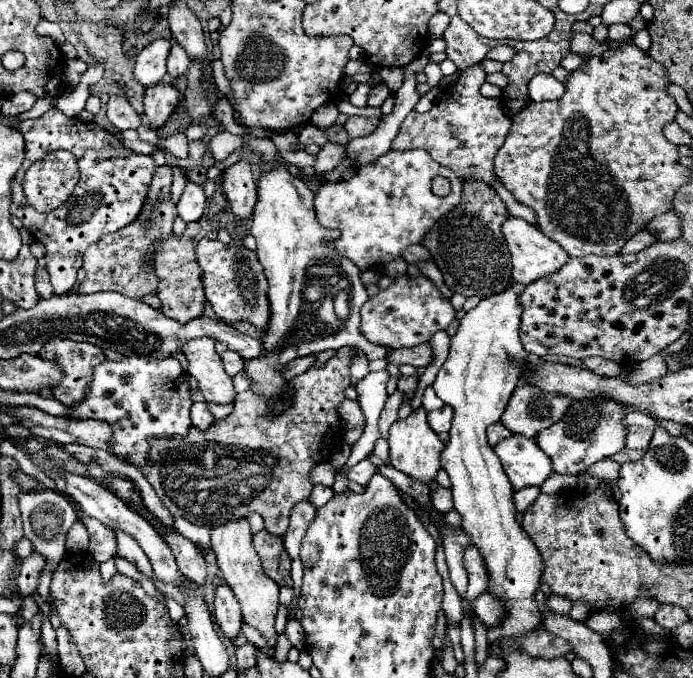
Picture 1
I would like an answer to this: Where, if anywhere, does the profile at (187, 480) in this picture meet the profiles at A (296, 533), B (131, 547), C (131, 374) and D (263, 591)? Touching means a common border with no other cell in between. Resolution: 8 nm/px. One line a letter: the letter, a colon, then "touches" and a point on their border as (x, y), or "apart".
A: touches (289, 515)
B: apart
C: touches (161, 438)
D: touches (227, 521)

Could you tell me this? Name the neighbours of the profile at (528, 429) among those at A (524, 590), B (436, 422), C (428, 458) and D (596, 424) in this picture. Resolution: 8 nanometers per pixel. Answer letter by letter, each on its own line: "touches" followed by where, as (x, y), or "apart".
A: touches (508, 401)
B: apart
C: apart
D: touches (555, 422)

